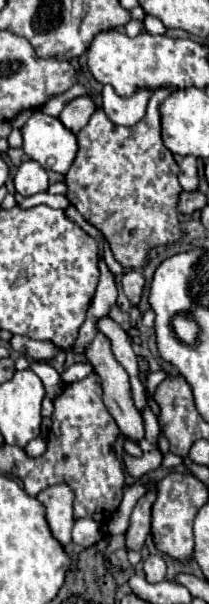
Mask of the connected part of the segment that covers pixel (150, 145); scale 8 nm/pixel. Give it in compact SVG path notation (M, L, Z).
M160 87L148 103L142 121L132 127L114 125L102 109L96 109L88 125L76 135L78 153L64 177L70 189L70 203L110 241L112 253L126 269L140 269L148 249L174 243L182 237L178 221L178 165L172 153L162 145L158 105L176 89Z

